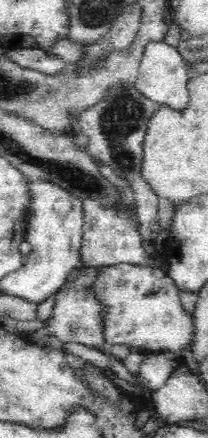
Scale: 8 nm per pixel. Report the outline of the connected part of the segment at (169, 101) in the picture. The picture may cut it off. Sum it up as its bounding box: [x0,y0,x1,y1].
[136,41,191,111]

